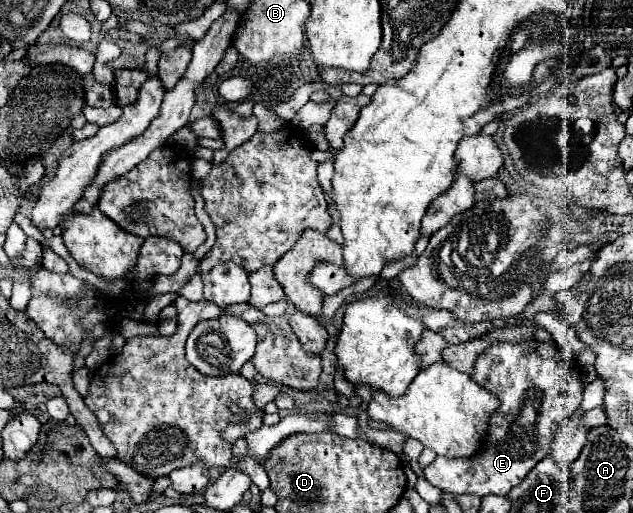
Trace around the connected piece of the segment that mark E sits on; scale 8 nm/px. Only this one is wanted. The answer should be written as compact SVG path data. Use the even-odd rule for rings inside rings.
M495 341L489 345L475 361L475 369L471 373L471 379L485 387L487 391L495 393L501 399L501 407L493 413L489 419L489 433L485 437L483 449L469 459L449 459L449 457L437 457L429 467L423 469L429 483L439 487L441 491L459 495L459 493L471 493L471 495L507 495L515 485L523 481L523 477L551 451L551 439L559 423L573 415L575 409L581 405L583 389L581 389L581 373L579 369L559 351L553 343L543 341Z

